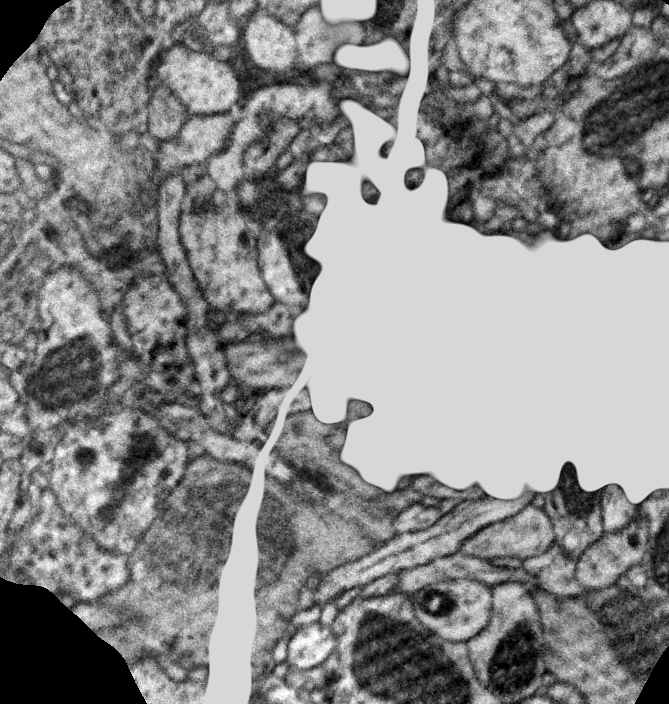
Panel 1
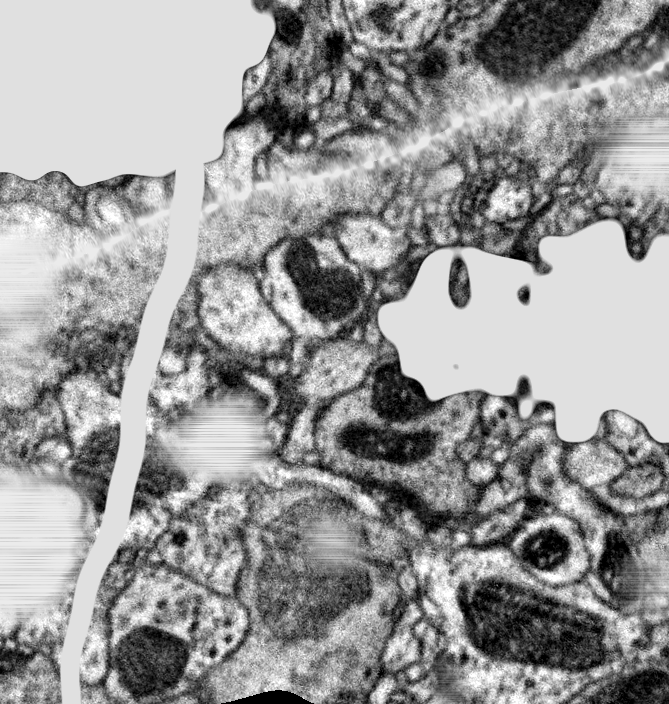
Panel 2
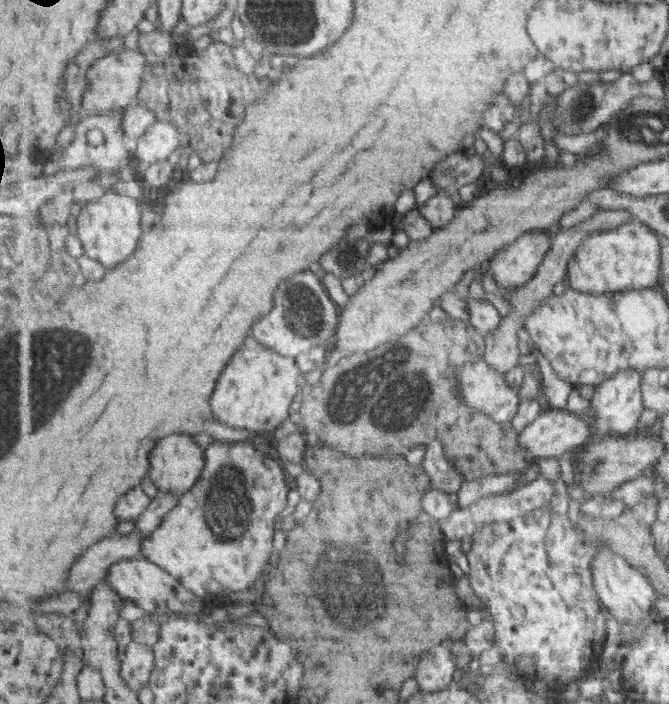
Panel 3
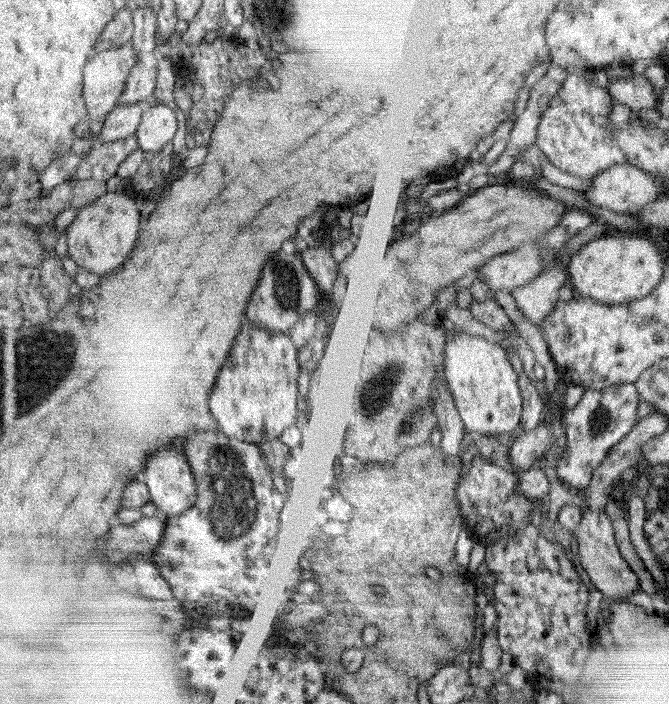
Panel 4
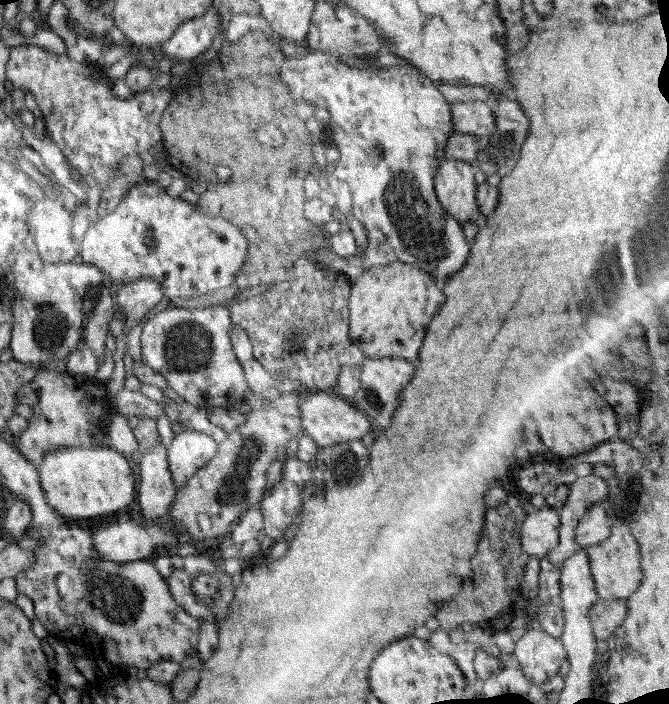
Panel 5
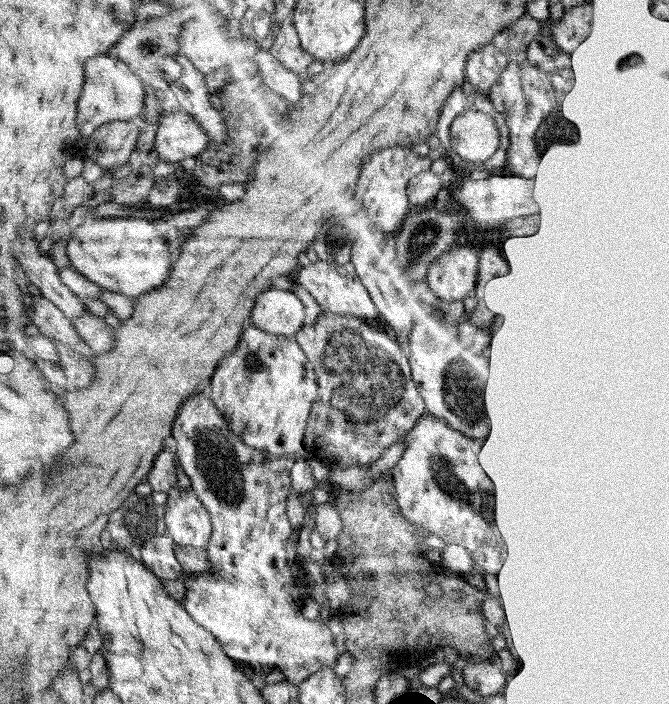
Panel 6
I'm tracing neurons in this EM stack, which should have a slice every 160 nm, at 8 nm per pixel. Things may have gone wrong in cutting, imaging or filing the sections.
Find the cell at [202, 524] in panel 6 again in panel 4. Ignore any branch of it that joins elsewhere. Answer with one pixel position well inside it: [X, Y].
[170, 479]

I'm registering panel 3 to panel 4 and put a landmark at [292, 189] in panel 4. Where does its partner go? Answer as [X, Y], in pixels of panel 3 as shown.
[308, 213]

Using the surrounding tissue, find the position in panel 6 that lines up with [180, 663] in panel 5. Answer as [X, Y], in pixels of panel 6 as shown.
[514, 71]

